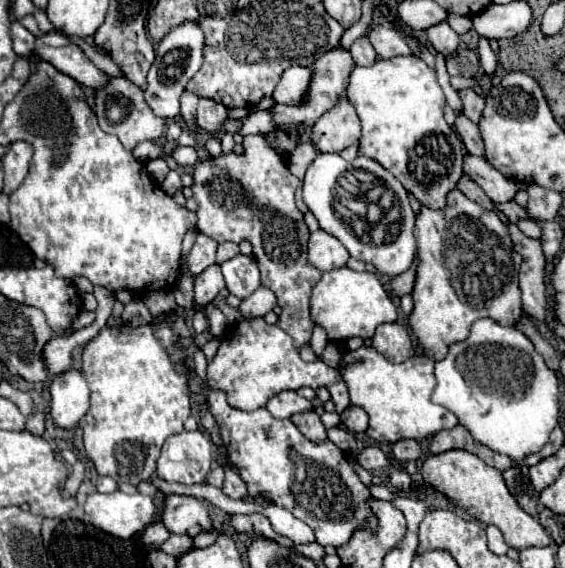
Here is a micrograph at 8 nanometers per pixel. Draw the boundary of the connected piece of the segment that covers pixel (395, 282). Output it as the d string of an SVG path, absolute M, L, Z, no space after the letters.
M416 253L412 267L410 267L406 273L402 273L402 275L398 275L398 277L392 279L392 289L394 289L396 295L402 297L402 295L406 295L406 293L412 293L414 281L416 281L416 268L418 263L419 258Z

